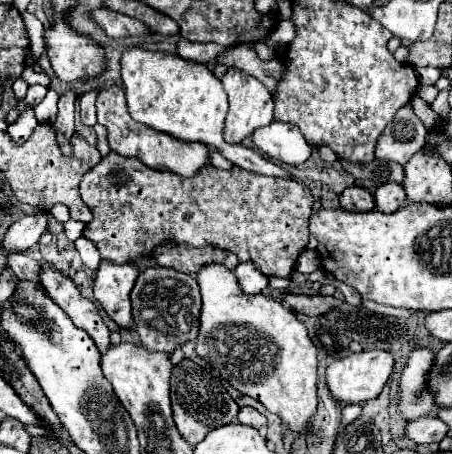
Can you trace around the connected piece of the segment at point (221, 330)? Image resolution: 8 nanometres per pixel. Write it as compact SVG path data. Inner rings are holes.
M206 265L196 273L196 281L202 293L202 317L200 335L196 339L196 353L206 359L234 389L264 403L264 407L276 413L290 431L306 431L318 409L316 399L316 347L306 327L296 315L282 303L270 301L266 295L244 295L232 271L222 265Z

